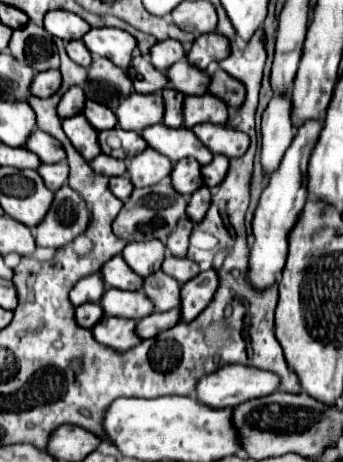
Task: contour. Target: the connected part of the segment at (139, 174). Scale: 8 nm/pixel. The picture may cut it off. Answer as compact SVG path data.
M147 148L145 152L131 158L127 166L127 174L131 176L135 188L153 186L163 178L169 178L171 170L173 170L173 164L165 160L165 156L161 156L159 152L153 152L153 148Z

